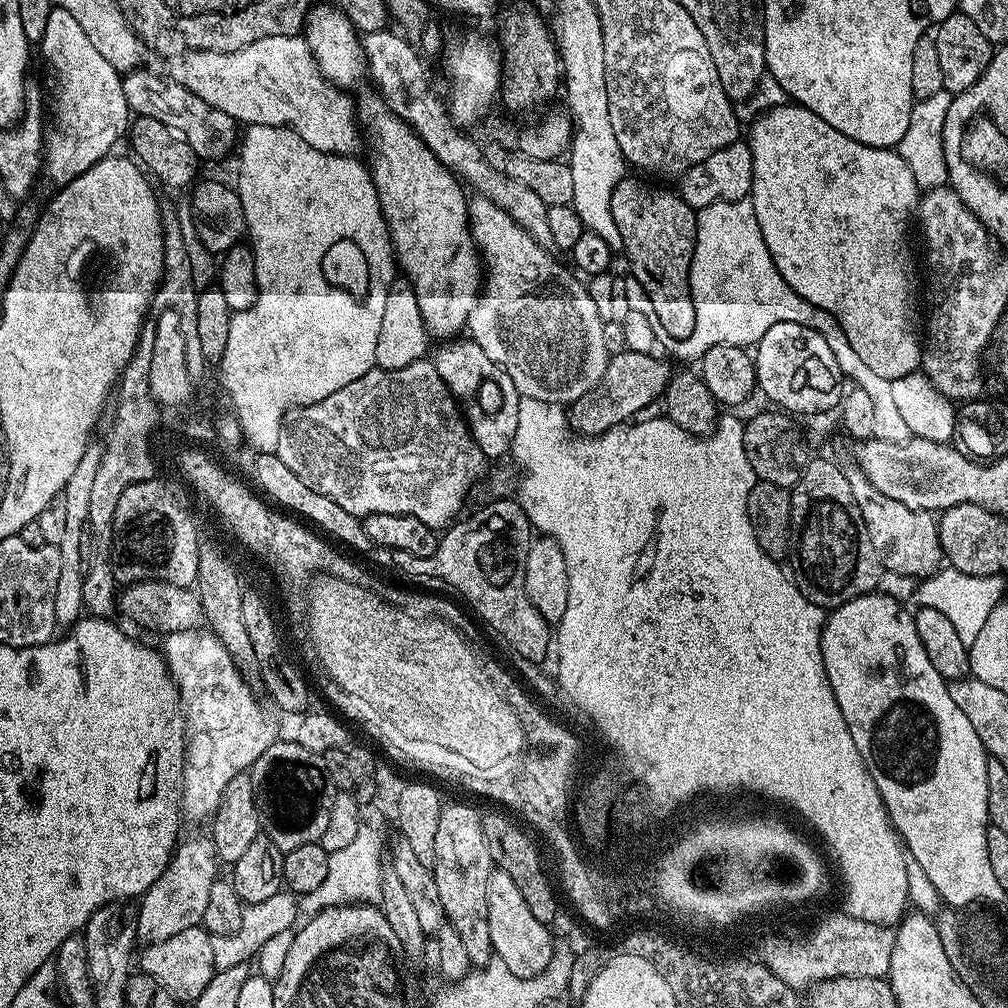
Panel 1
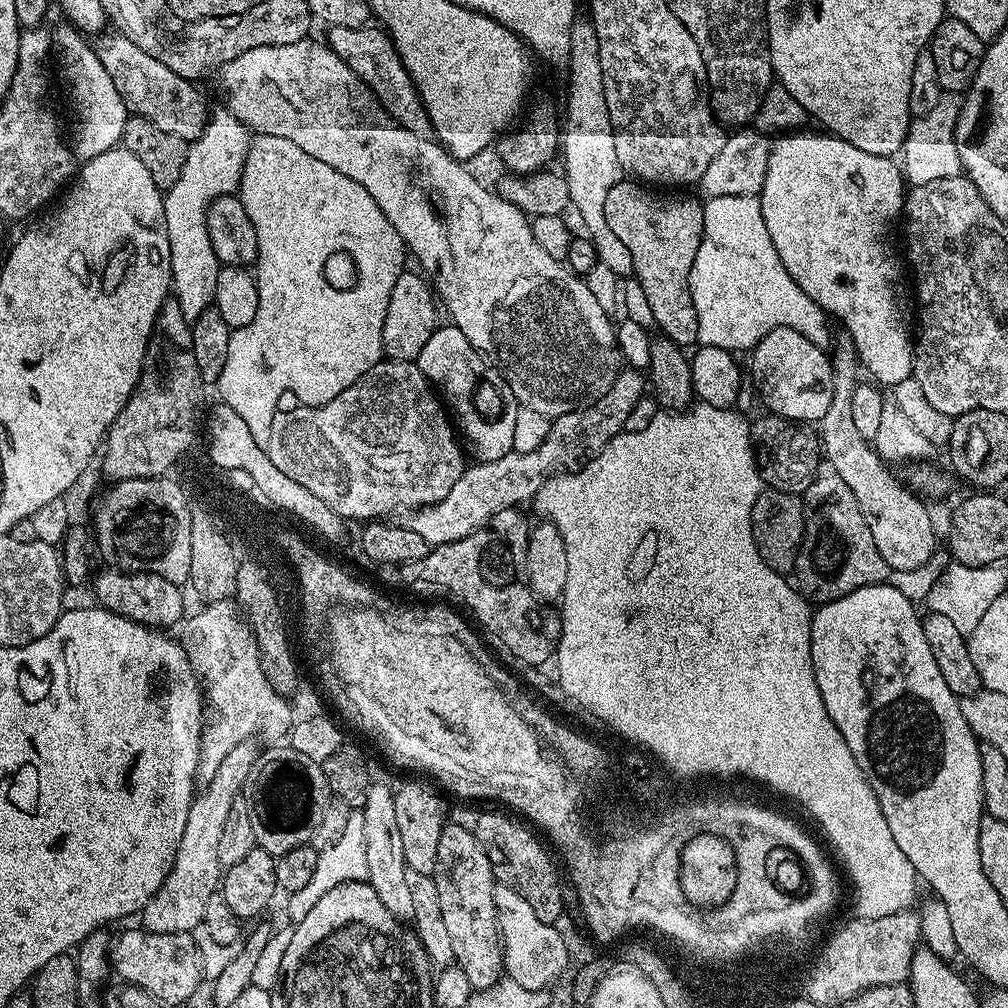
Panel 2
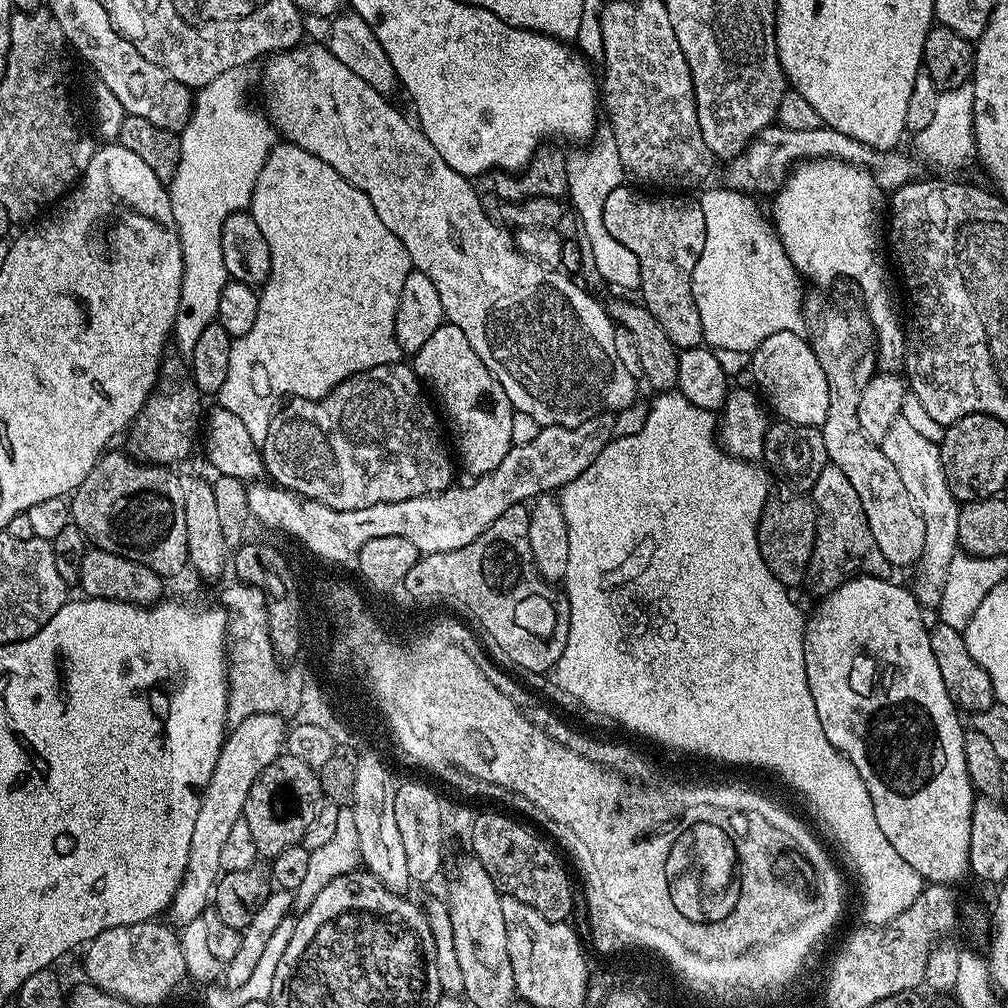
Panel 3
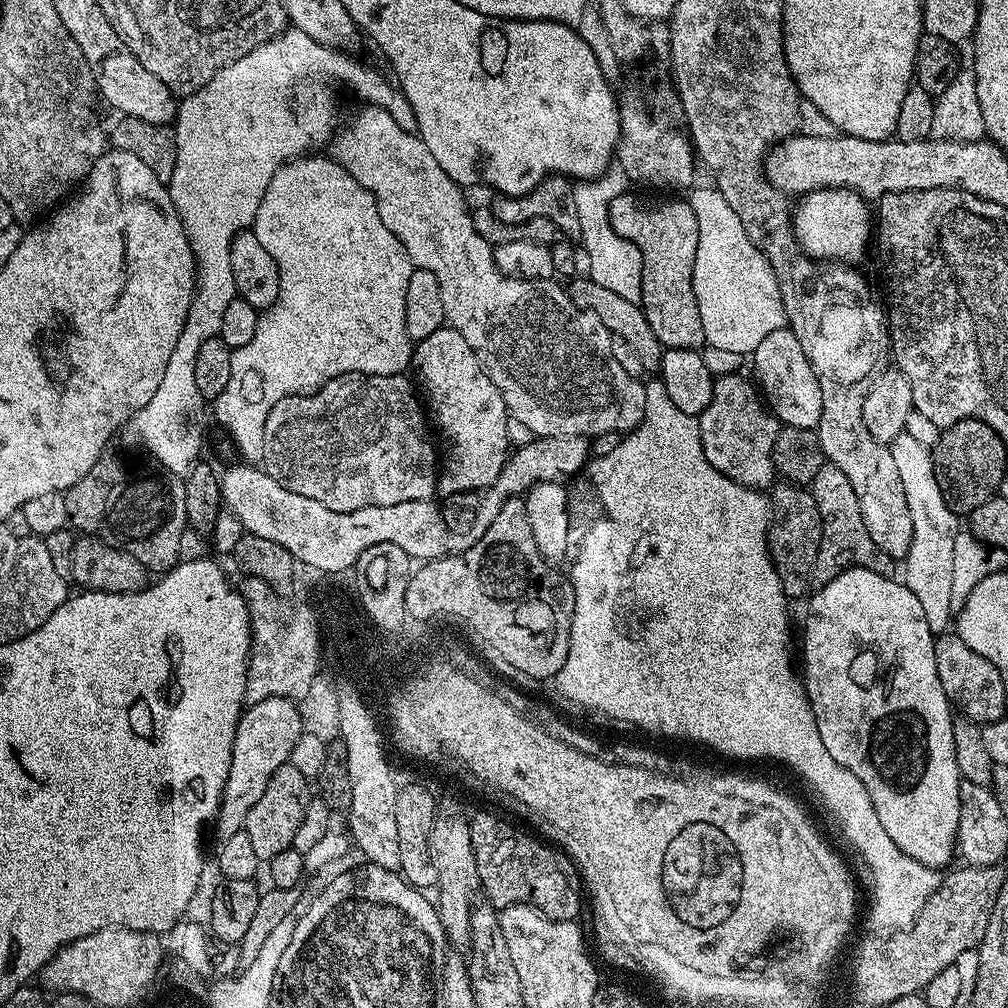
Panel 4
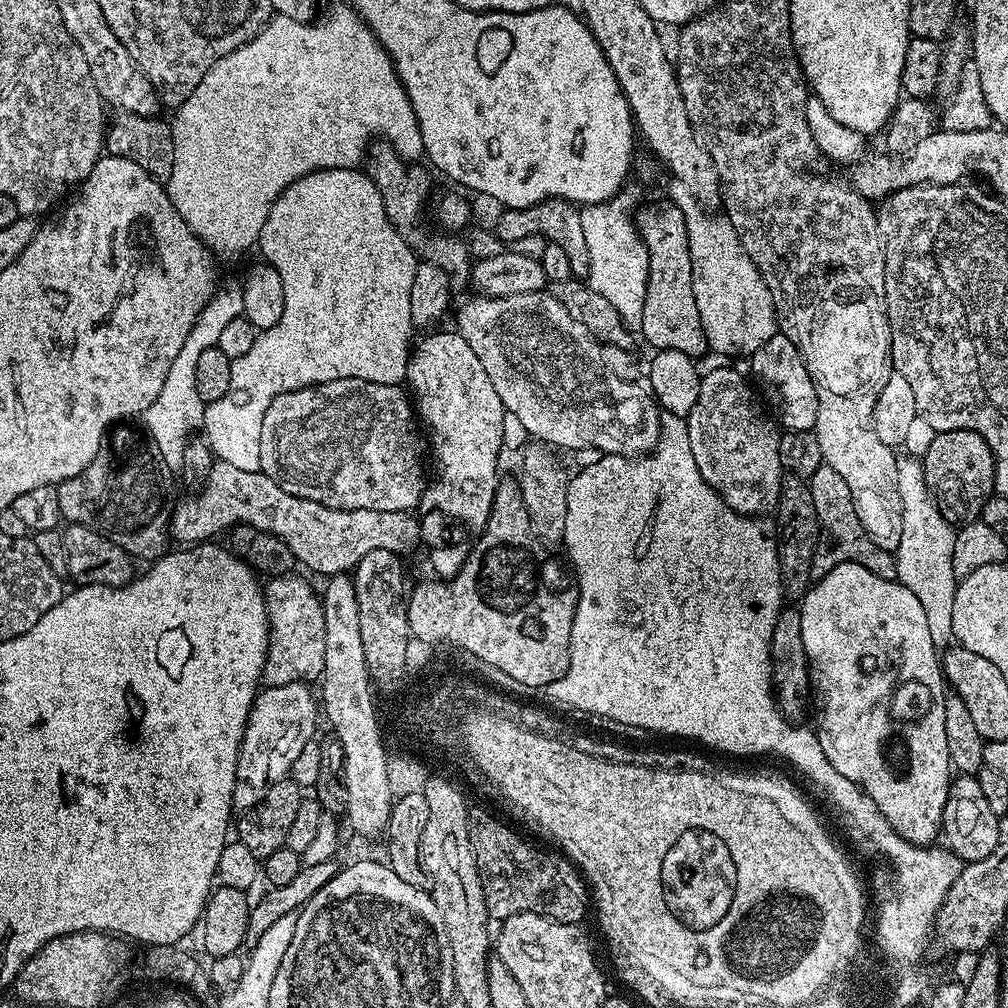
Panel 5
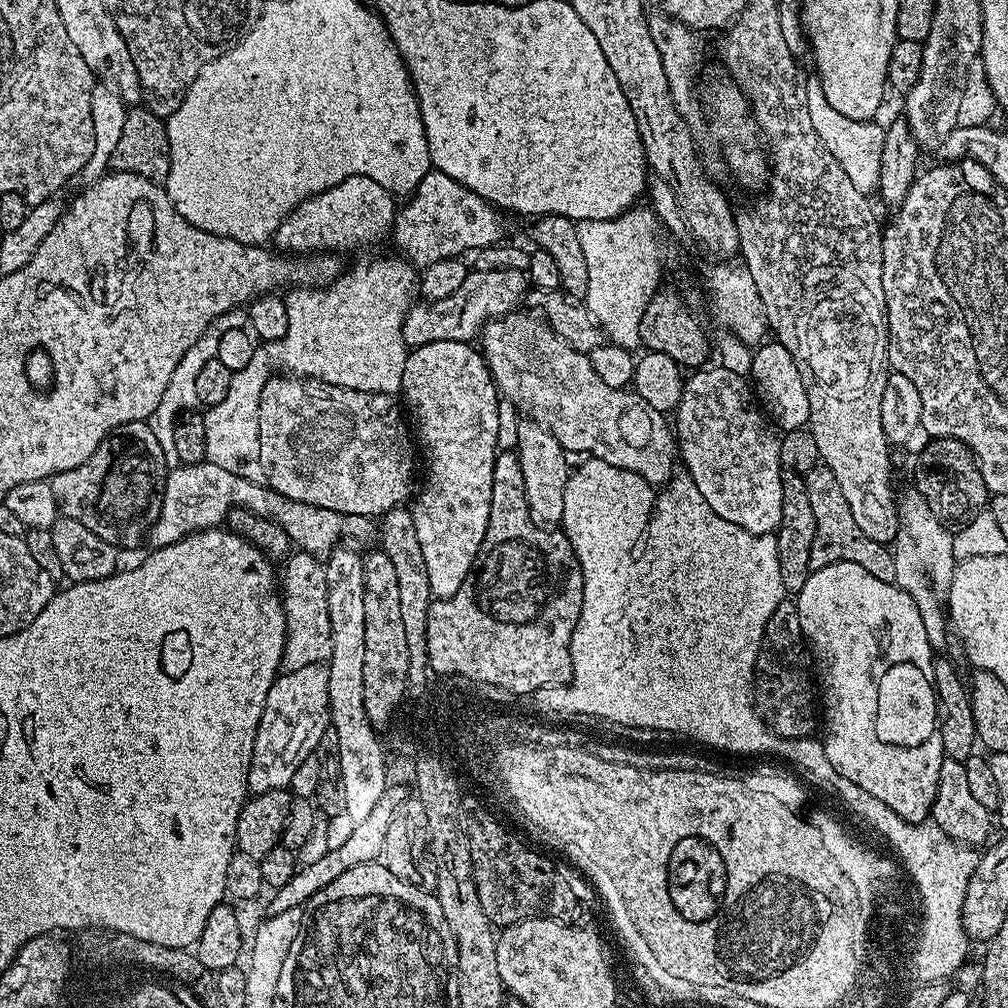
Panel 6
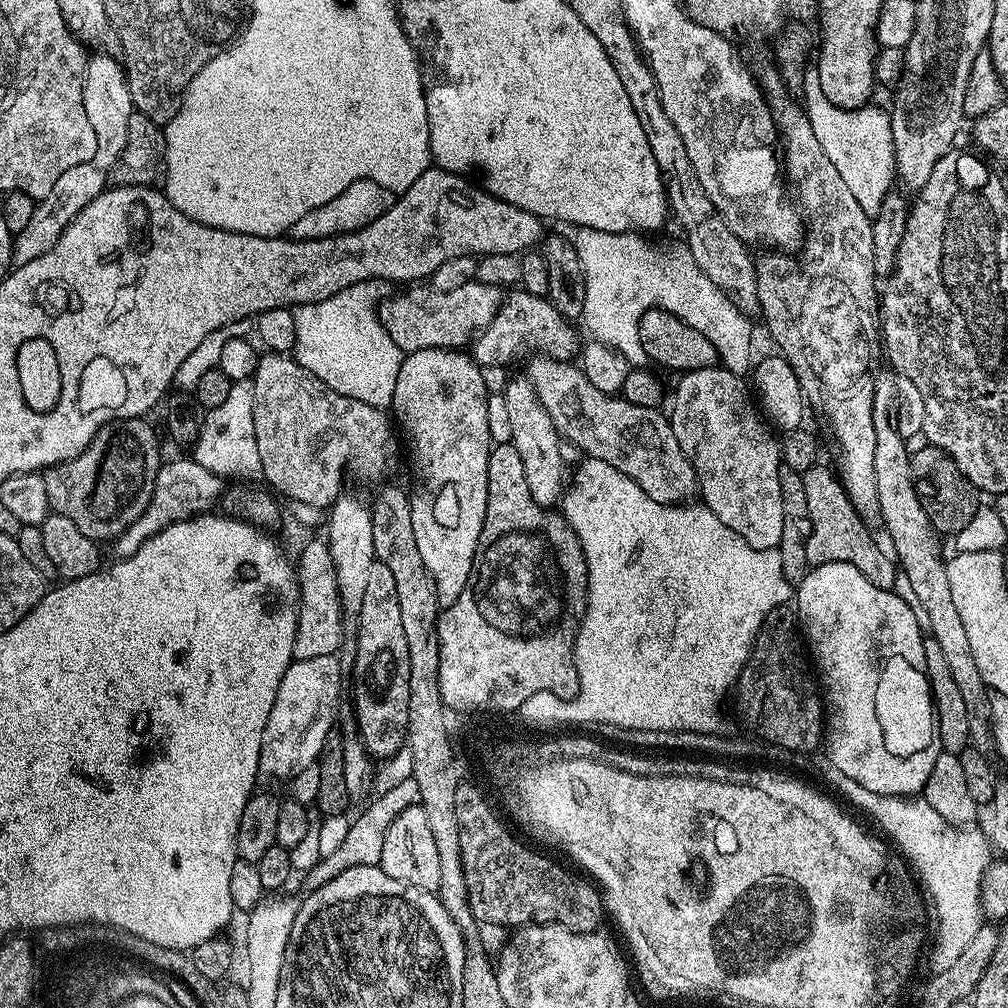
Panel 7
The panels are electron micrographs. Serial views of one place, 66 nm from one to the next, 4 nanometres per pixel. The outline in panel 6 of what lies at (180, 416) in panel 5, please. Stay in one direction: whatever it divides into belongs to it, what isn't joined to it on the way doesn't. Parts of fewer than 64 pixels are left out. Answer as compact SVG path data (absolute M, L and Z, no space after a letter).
M233 310L222 314L204 331L202 338L198 338L198 342L194 342L194 346L190 346L190 350L186 350L186 354L182 354L182 362L178 362L178 366L170 378L170 383L166 385L166 390L162 393L162 402L158 402L154 414L150 417L154 438L158 438L158 446L162 446L165 464L169 466L180 464L178 449L174 446L174 426L182 413L191 412L199 405L197 397L198 374L201 373L201 369L205 369L206 362L216 358L218 341L222 338L222 334L231 328L244 328L247 322L248 314L244 310Z

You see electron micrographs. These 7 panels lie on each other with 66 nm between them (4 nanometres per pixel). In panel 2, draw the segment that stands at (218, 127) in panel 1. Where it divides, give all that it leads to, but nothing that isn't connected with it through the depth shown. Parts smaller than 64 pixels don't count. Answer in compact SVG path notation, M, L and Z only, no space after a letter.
M101 35L94 49L106 72L110 74L111 81L118 88L127 113L145 117L154 126L161 127L168 134L178 134L178 138L183 140L191 142L198 139L208 125L210 107L204 101L203 94L196 89L197 85L174 74L170 66L162 66L158 58L150 58L146 50L134 46L134 42L125 36L108 35Z

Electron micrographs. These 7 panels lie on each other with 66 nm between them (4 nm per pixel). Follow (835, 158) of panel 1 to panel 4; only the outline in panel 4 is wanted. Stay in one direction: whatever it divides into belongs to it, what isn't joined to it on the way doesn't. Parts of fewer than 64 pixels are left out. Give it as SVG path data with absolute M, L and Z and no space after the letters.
M814 188L799 197L800 205L795 205L792 213L792 229L796 231L796 241L807 256L821 262L839 262L844 266L859 265L859 260L868 252L868 239L874 236L874 212L869 201L851 188Z

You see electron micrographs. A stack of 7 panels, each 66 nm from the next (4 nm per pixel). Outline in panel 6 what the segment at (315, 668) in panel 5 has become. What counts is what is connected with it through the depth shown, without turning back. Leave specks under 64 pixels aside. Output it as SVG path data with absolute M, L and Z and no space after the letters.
M293 551L283 561L278 584L282 589L286 614L286 642L282 654L283 671L324 664L330 658L330 609L326 606L324 564L309 552Z

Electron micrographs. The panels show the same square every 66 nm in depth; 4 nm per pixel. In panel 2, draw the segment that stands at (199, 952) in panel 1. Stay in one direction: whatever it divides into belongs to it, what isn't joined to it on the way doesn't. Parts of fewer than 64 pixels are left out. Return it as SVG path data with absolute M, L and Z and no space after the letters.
M143 927L128 928L119 937L113 939L110 949L110 968L116 972L125 984L136 984L146 990L164 1005L172 1007L188 1001L196 992L202 978L203 965L200 963L199 943L197 937L190 932L175 932L174 934L158 934L146 932Z

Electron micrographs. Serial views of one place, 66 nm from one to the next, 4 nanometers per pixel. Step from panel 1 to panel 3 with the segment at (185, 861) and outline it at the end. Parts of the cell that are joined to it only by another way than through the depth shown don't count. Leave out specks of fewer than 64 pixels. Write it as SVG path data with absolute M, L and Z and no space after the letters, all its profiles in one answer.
M259 712L235 725L227 733L224 745L220 751L220 757L216 763L216 773L213 774L208 787L204 789L204 795L200 797L198 818L194 822L194 838L190 838L188 865L184 871L184 882L178 886L176 899L173 900L166 913L167 919L173 925L195 925L192 923L195 920L197 923L203 917L204 911L209 908L210 901L214 896L216 882L222 875L220 870L222 842L226 842L226 838L230 838L230 829L234 827L234 822L238 822L243 817L246 798L250 794L254 782L262 774L262 770L266 770L266 766L270 766L270 762L274 762L274 758L278 758L285 751L286 725L284 726L284 723L286 723L286 720L283 715L274 712Z

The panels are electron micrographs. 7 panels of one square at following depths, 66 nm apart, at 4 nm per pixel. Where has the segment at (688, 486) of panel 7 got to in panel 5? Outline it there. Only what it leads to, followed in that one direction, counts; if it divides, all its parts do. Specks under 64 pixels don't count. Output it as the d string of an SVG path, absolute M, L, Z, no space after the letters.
M551 291L531 292L530 294L518 294L517 296L505 296L503 298L489 298L483 294L476 294L472 304L464 304L460 308L460 313L456 316L455 327L461 336L470 342L470 350L478 354L478 362L482 362L490 382L494 385L494 390L498 393L498 398L502 398L502 406L509 417L512 416L532 435L533 441L539 442L545 446L551 446L553 449L568 448L575 449L593 449L597 453L607 454L612 458L621 458L624 456L645 456L655 449L657 442L662 435L662 412L658 407L653 394L643 383L634 380L623 380L618 378L618 374L608 374L606 362L603 361L603 347L596 337L586 330L582 322L578 322L568 313L566 306Z

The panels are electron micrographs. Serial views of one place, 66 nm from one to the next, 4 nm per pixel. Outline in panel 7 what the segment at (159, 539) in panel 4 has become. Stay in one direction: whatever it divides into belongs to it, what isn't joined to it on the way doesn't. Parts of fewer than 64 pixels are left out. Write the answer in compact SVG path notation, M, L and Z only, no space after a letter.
M147 419L113 420L104 424L94 434L90 446L73 460L55 464L53 468L43 469L46 482L46 498L52 512L62 514L82 530L91 540L97 542L115 541L146 510L153 492L156 490L156 475L162 463L160 444L156 441L156 432L147 424Z

